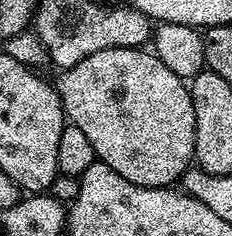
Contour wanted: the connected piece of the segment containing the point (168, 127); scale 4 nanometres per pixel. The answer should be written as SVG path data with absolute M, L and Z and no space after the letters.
M130 47L98 50L76 66L63 69L59 76L56 87L63 113L69 123L87 135L101 163L145 188L171 187L186 174L194 160L195 106L185 79L172 72L153 51Z

